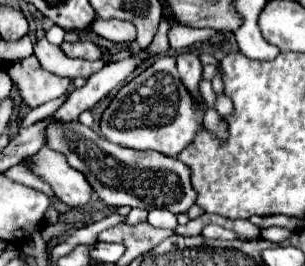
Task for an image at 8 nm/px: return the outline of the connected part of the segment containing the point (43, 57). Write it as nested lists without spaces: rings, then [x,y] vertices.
[[[40,38],[34,44],[34,54],[40,62],[40,66],[46,72],[60,77],[68,77],[72,80],[82,76],[82,78],[90,78],[94,72],[98,72],[104,66],[104,60],[76,60],[76,58],[68,58],[60,46],[50,44],[46,38]]]

